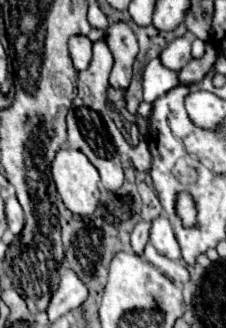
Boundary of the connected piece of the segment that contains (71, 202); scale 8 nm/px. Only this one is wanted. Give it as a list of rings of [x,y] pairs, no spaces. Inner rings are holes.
[[[60,148],[52,162],[52,178],[66,208],[88,216],[98,206],[98,170],[80,150]]]

